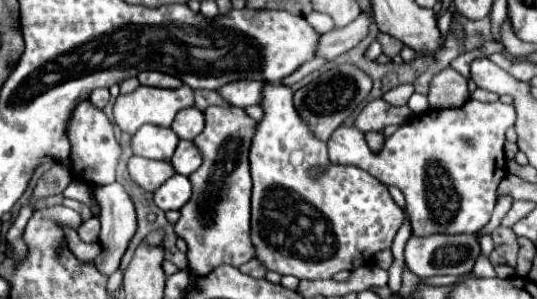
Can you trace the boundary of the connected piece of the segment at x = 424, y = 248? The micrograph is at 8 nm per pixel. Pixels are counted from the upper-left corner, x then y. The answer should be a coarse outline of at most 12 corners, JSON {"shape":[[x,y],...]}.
{"shape":[[475,235],[411,237],[407,269],[425,279],[463,275],[479,255]]}

